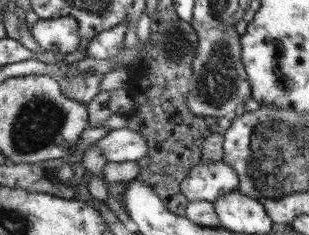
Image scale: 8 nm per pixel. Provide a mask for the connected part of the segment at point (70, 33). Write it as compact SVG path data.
M68 16L38 19L29 32L43 51L65 55L75 52L81 40L77 21Z

